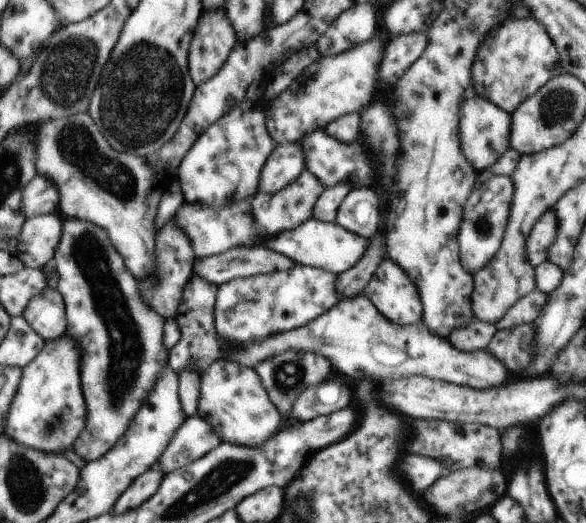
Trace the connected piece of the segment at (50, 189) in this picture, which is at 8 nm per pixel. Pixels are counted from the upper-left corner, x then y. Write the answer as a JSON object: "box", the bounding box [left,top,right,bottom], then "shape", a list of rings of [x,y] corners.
{"box":[22,175,58,218],"shape":[[[35,175],[23,189],[22,209],[26,218],[57,212],[58,190],[51,179]]]}

